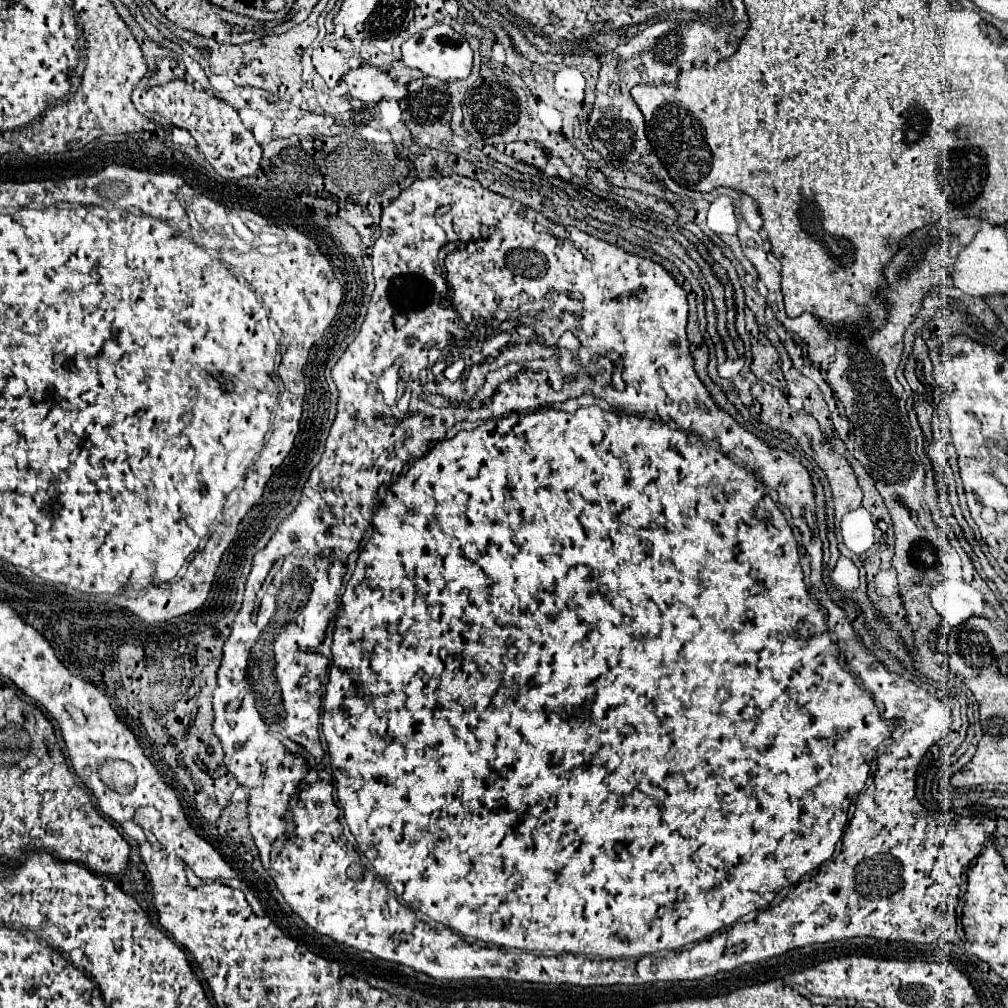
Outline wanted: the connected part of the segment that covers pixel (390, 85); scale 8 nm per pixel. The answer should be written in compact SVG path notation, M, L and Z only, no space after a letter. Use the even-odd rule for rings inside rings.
M361 65L357 69L351 69L345 73L345 83L349 87L347 95L353 99L359 99L363 103L377 103L381 99L403 99L407 95L405 85L395 83L377 67Z

